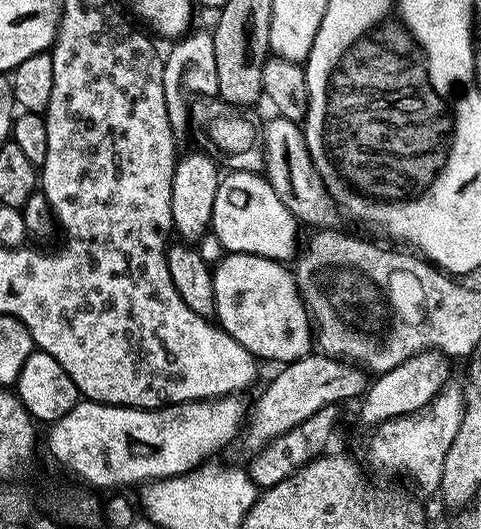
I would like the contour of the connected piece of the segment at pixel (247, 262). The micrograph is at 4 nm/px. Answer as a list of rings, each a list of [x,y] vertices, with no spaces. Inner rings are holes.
[[[232,252],[212,268],[215,323],[257,361],[280,360],[281,365],[309,355],[314,348],[314,325],[296,289],[295,275],[284,268],[278,260]]]

